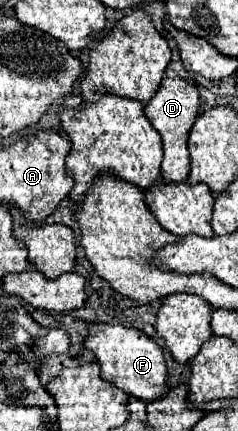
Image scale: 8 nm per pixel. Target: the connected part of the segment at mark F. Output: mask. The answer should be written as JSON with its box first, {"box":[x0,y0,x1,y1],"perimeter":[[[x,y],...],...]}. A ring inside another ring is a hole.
{"box":[86,323,168,401],"perimeter":[[[106,323],[90,325],[86,349],[94,351],[102,369],[102,379],[108,379],[128,395],[134,395],[142,401],[154,401],[166,393],[168,371],[166,371],[164,353],[142,331],[122,325],[106,325]]]}

